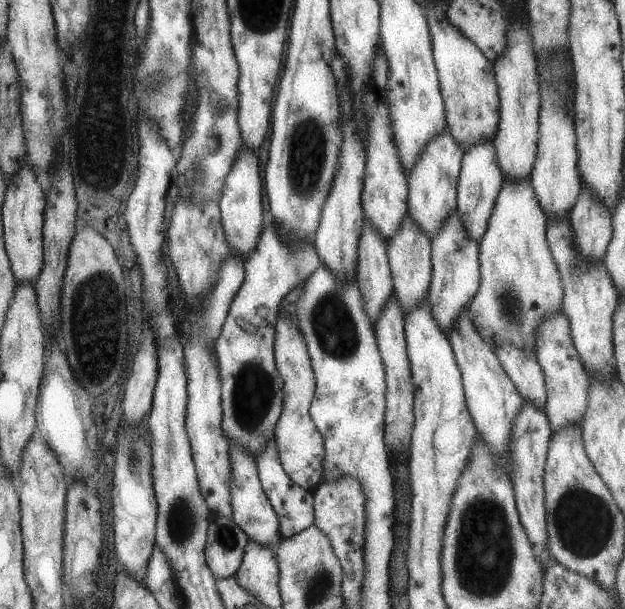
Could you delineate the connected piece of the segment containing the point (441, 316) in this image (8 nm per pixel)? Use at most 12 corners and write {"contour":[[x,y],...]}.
{"contour":[[456,211],[430,239],[426,301],[445,333],[480,282]]}

